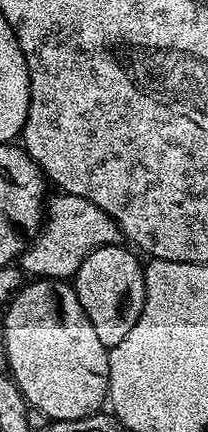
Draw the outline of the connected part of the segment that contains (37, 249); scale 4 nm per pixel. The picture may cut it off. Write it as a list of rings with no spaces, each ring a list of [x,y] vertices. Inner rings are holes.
[[[51,195],[45,205],[44,219],[37,236],[27,244],[20,257],[20,267],[23,273],[34,278],[69,281],[77,274],[80,262],[84,262],[92,250],[119,243],[123,235],[115,220],[104,214],[100,206],[88,202],[88,198],[54,195],[58,196]]]

